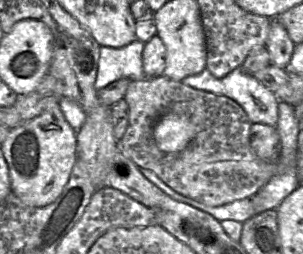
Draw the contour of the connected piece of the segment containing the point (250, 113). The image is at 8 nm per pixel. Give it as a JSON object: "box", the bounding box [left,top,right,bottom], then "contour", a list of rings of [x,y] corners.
{"box":[181,68,278,127],"contour":[[[205,68],[197,75],[183,78],[181,82],[198,90],[233,99],[244,109],[252,124],[276,127],[278,123],[277,97],[242,68],[234,69],[223,78],[214,77]]]}

